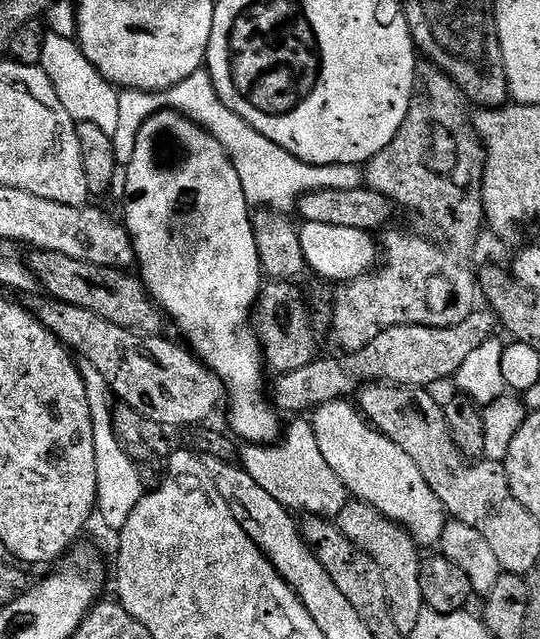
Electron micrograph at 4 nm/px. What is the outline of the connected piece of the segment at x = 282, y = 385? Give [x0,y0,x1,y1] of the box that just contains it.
[272,308,499,414]

